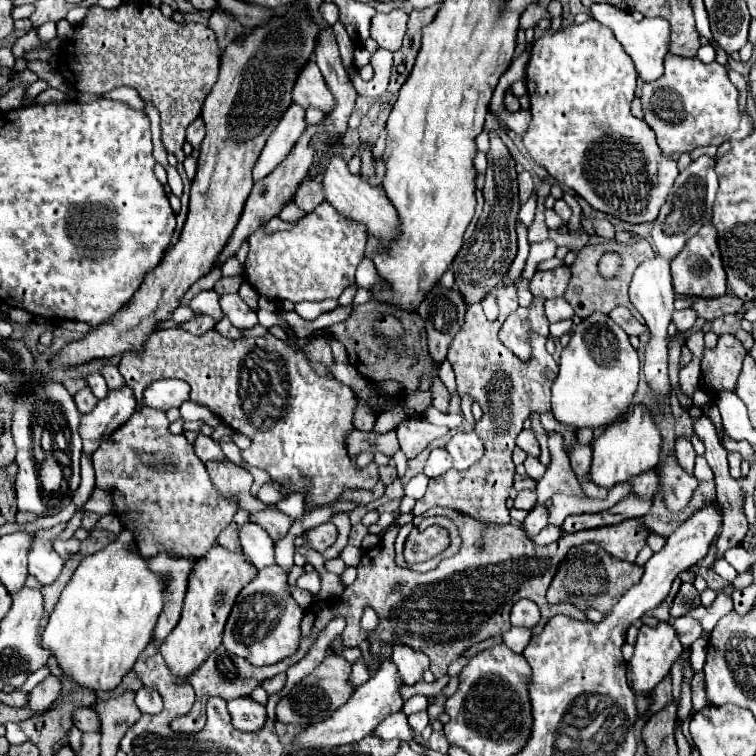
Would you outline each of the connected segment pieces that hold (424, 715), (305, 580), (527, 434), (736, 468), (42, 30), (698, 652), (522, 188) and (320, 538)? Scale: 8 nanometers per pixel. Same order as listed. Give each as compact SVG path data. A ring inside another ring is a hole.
M418 712L418 714L412 714L408 716L408 724L416 730L416 732L422 732L426 726L428 726L428 712Z
M316 570L302 574L298 578L298 586L304 588L304 590L310 590L310 592L320 592L320 574Z
M522 430L520 436L518 436L518 440L516 440L516 444L518 444L526 454L530 454L530 456L534 456L534 458L540 456L540 448L538 448L536 436L534 436L530 430Z
M729 452L727 459L731 476L736 479L740 478L742 476L741 474L742 456L738 452Z
M46 22L46 24L42 24L40 28L36 28L36 34L38 34L38 38L42 40L42 42L50 42L50 40L54 40L58 34L56 34L56 24L54 22Z
M700 638L691 645L690 662L694 673L698 673L703 670L703 666L706 660L708 640Z
M530 172L518 174L518 198L520 198L520 202L524 204L532 196L532 192L534 192L534 180L532 180Z
M326 522L326 524L320 524L320 526L312 528L312 530L308 530L304 538L308 540L308 544L310 544L314 550L324 552L324 550L328 550L328 548L334 544L336 534L338 534L338 532L336 532L336 526L334 526L332 522Z

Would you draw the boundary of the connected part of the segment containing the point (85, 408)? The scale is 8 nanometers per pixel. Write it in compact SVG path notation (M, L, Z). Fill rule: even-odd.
M84 388L84 390L80 390L80 392L74 396L74 402L76 402L80 414L88 414L88 412L94 410L94 404L96 404L98 400L96 400L96 396L90 392L90 388Z

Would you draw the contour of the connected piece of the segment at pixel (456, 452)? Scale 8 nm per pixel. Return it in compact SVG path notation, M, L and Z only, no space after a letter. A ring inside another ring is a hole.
M458 432L446 444L456 470L466 470L484 456L484 444L476 432Z

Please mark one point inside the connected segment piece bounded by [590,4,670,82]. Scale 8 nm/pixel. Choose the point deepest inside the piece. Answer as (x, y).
(646, 42)

